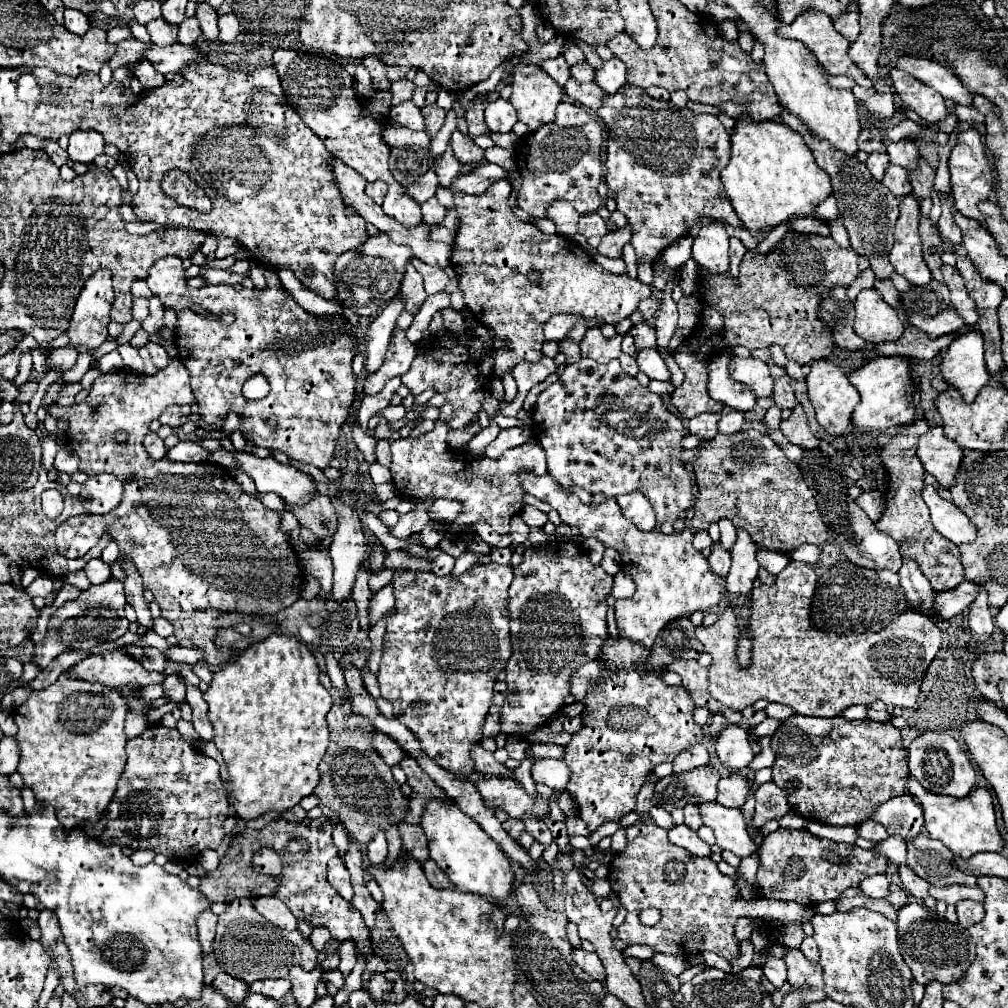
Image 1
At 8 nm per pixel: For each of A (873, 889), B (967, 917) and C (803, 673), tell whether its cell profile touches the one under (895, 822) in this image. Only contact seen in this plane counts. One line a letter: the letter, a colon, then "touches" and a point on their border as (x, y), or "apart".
A: apart
B: apart
C: apart

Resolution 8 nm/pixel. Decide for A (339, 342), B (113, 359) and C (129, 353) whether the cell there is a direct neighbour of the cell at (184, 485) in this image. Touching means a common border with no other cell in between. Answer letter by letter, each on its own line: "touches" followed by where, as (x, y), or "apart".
A: touches (189, 377)
B: touches (113, 371)
C: touches (133, 372)

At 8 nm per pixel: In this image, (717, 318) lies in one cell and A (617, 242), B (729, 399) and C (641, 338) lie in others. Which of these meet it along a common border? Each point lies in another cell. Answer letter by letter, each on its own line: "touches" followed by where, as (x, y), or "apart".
A: apart
B: touches (707, 378)
C: apart

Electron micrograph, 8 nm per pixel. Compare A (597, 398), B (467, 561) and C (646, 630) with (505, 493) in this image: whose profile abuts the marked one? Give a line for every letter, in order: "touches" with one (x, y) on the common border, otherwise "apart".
A: touches (545, 452)
B: apart
C: touches (528, 472)

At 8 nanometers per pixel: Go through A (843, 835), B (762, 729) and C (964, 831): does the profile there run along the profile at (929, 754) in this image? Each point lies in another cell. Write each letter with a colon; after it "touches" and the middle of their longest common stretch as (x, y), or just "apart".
A: apart
B: apart
C: touches (938, 793)

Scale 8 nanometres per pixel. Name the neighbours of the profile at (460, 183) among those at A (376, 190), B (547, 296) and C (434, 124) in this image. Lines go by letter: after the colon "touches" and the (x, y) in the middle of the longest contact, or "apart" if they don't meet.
A: apart
B: touches (481, 192)
C: apart

